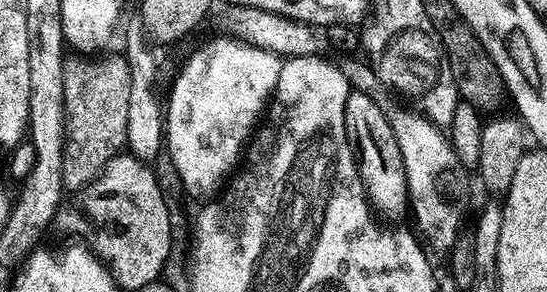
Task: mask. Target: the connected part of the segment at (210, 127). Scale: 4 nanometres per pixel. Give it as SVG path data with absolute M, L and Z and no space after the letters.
M223 39L193 54L172 88L172 97L166 100L166 156L168 152L185 190L200 202L215 197L237 171L242 153L276 90L282 63L273 52L240 40Z

